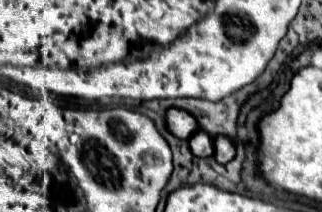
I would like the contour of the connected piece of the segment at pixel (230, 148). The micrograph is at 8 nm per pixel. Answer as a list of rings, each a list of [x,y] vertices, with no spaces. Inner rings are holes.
[[[217,136],[215,138],[215,160],[219,164],[227,164],[235,158],[235,142],[227,136]]]

